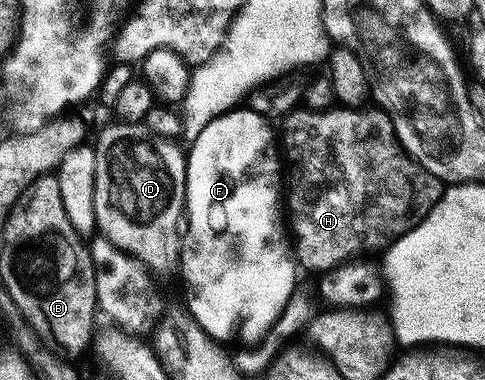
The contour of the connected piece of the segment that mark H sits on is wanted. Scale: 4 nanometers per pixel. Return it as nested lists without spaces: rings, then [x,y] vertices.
[[[333,105],[322,111],[297,109],[289,111],[287,115],[283,116],[282,123],[284,123],[282,155],[286,160],[287,166],[288,163],[292,166],[292,188],[290,188],[289,191],[287,188],[286,191],[286,215],[290,220],[290,235],[294,240],[296,261],[303,270],[305,267],[308,271],[323,273],[332,270],[334,267],[339,267],[341,263],[347,263],[355,260],[357,257],[367,256],[364,255],[367,251],[383,252],[385,249],[391,247],[397,239],[402,238],[407,231],[418,226],[420,222],[428,216],[430,209],[434,209],[436,202],[444,196],[446,190],[445,184],[441,183],[438,177],[434,177],[434,173],[430,173],[425,169],[425,167],[400,144],[400,139],[396,135],[396,130],[390,121],[390,117],[386,112],[381,111],[380,108],[375,105],[368,105],[363,109],[345,107],[343,105]]]

